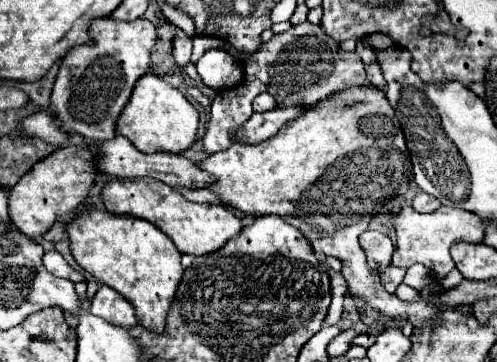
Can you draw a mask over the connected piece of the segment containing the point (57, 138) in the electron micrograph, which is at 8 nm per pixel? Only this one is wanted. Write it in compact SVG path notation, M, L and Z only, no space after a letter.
M39 112L39 114L33 114L33 116L27 116L23 122L21 122L21 128L27 136L37 136L41 140L49 140L49 144L61 144L63 146L75 146L75 144L81 144L81 142L87 142L83 136L79 134L67 134L67 132L61 132L57 128L57 124L53 124L53 118L47 114L47 112Z

